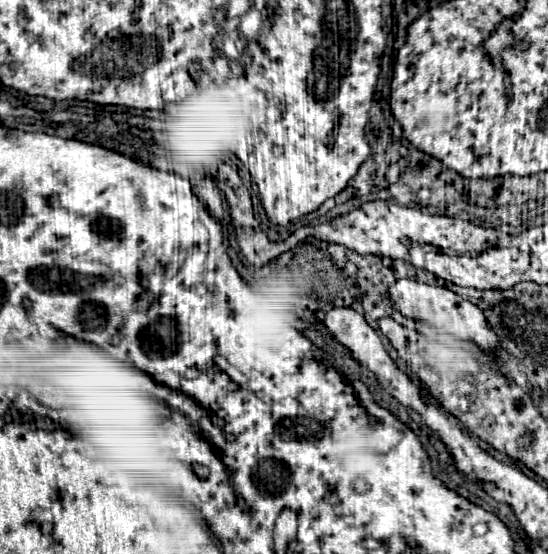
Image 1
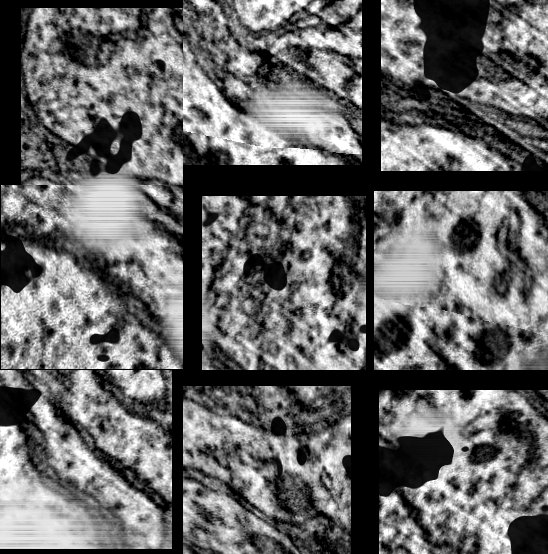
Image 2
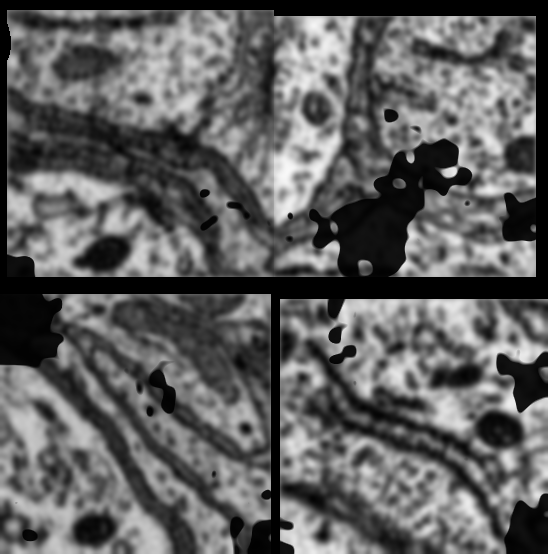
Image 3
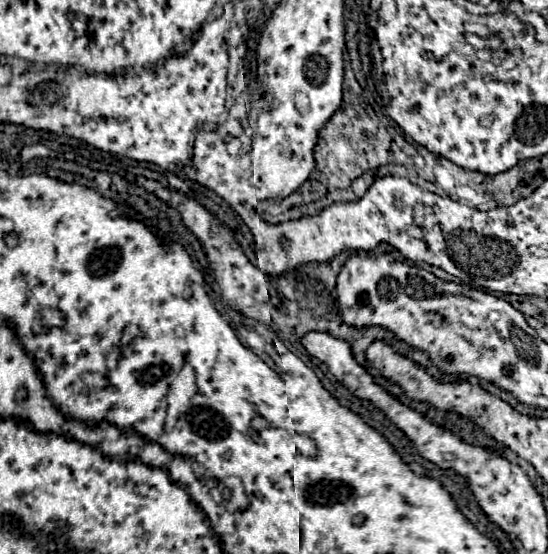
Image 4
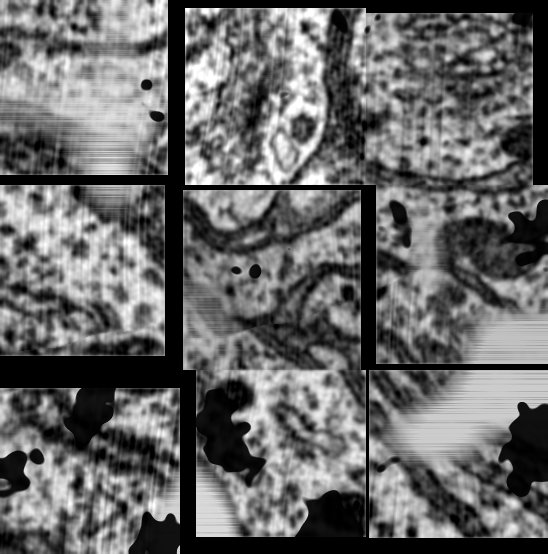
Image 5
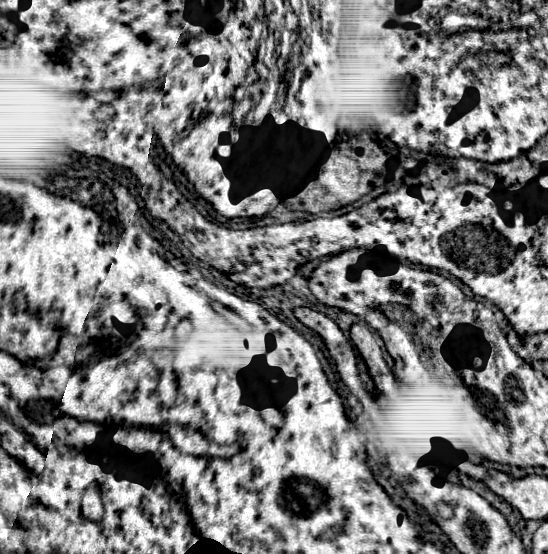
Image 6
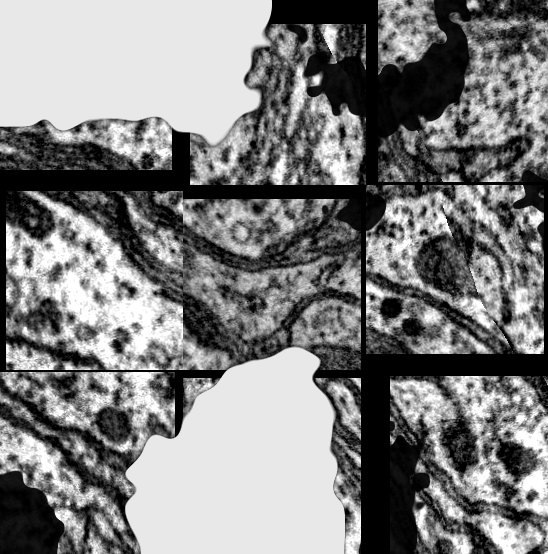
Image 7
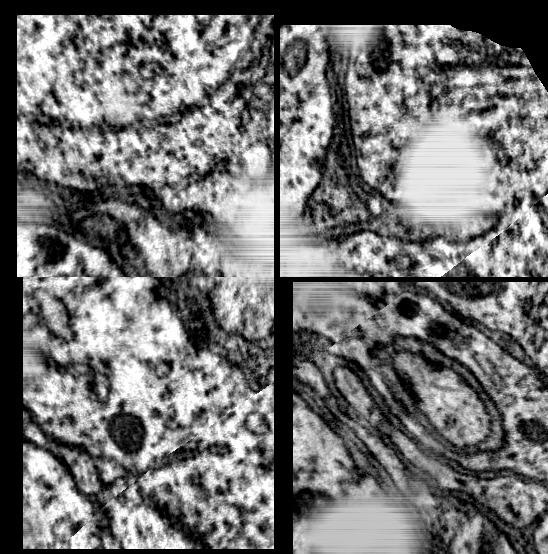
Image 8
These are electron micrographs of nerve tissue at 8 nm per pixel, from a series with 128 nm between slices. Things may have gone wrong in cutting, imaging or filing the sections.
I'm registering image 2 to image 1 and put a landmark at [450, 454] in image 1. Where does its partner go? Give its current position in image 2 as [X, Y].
[66, 450]

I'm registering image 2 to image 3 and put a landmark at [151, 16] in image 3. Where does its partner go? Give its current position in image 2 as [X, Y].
[527, 26]

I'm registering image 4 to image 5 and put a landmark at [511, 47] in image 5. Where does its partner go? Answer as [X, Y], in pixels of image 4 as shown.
[530, 24]

